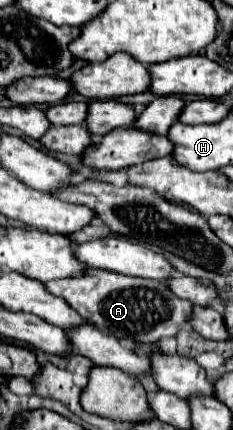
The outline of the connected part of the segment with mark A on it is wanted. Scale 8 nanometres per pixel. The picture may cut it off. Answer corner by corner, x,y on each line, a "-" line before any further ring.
86,269
80,277
66,277
44,283
46,291
66,299
66,303
88,323
96,325
102,333
118,339
132,339
144,343
156,343
160,337
174,337
182,323
190,319
192,303
180,299
168,291
166,283
154,279
140,279
120,275
114,271

